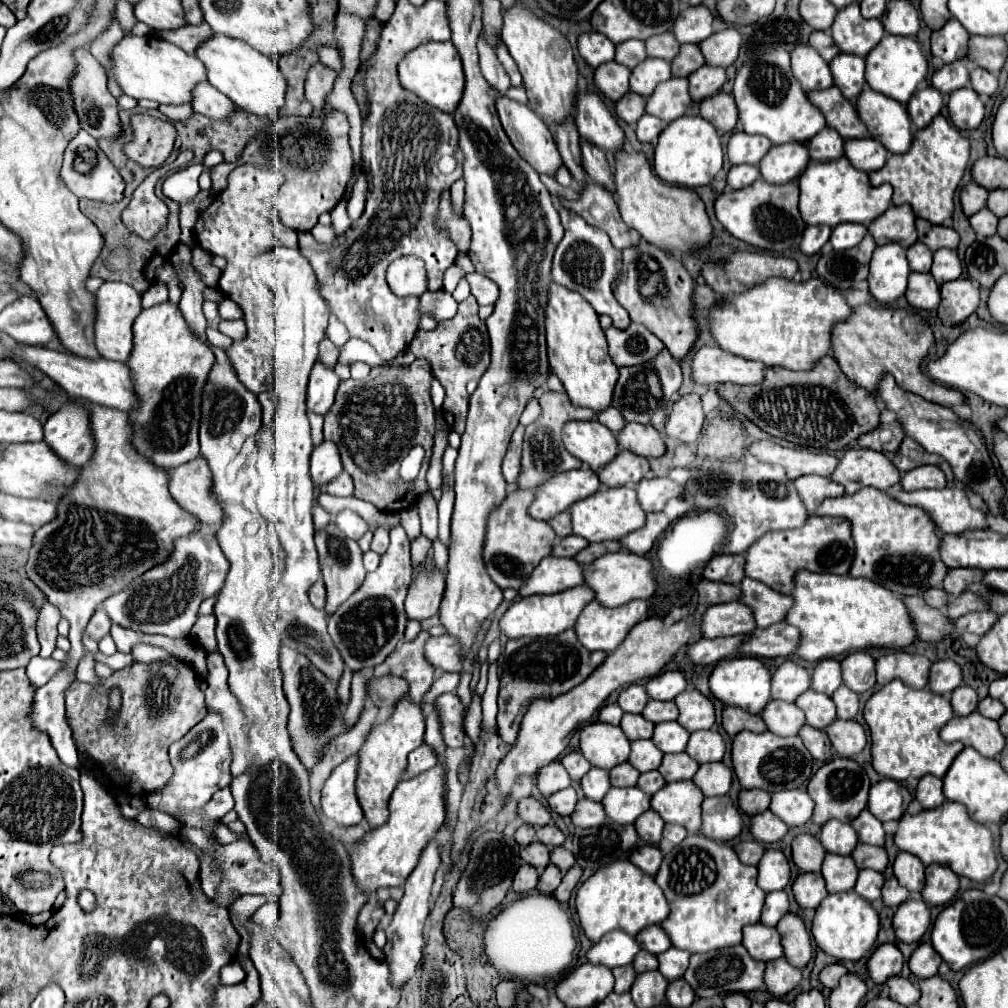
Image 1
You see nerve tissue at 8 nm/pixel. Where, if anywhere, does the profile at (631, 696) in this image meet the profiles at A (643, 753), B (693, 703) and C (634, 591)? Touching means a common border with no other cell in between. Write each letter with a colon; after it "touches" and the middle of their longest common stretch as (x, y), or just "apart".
A: apart
B: apart
C: apart

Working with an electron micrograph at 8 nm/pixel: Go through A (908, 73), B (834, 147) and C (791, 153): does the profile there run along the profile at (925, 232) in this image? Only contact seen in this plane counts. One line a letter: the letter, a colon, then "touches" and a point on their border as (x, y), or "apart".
A: apart
B: apart
C: apart

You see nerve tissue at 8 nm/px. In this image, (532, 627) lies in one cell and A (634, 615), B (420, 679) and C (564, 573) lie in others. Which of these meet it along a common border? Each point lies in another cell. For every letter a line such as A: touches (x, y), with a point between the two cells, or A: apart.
A: touches (580, 612)
B: apart
C: touches (550, 593)

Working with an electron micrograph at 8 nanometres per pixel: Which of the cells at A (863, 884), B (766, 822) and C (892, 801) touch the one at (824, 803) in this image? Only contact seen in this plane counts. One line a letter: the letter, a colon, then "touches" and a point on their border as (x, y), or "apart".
A: apart
B: apart
C: touches (867, 797)

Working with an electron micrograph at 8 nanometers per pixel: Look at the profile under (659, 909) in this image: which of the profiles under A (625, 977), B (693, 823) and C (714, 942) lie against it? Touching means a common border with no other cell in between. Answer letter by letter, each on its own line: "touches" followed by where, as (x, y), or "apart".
A: apart
B: apart
C: touches (664, 897)

